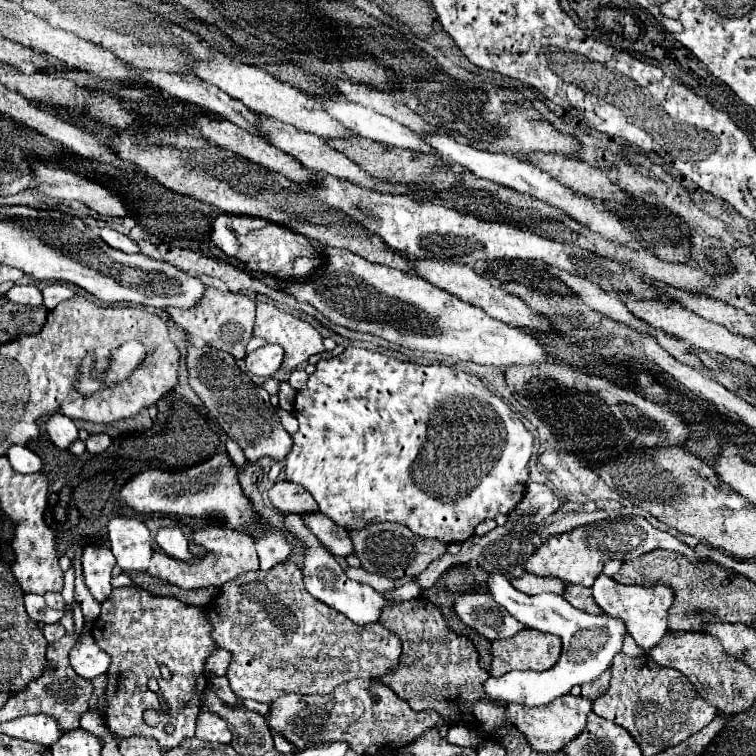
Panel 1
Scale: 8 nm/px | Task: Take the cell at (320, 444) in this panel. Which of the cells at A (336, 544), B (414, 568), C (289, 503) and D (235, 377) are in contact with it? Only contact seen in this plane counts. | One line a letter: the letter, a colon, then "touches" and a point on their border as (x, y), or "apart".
A: touches (333, 521)
B: touches (403, 525)
C: touches (307, 491)
D: touches (290, 449)

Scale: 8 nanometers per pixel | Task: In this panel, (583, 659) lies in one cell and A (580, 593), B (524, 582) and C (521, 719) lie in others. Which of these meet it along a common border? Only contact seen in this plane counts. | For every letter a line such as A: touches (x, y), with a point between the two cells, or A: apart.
A: touches (577, 608)
B: touches (531, 594)
C: touches (538, 705)

